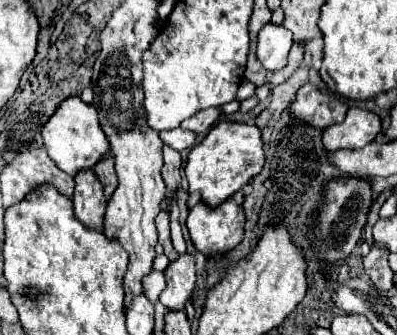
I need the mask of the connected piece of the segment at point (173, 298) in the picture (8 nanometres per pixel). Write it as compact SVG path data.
M190 253L178 255L176 261L168 265L166 275L166 289L160 293L160 301L166 309L180 311L184 309L184 303L192 297L194 285L196 285L196 273L194 273L194 257Z

